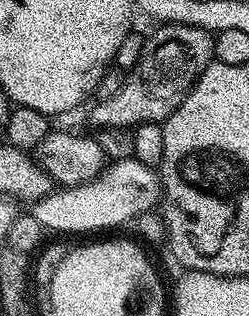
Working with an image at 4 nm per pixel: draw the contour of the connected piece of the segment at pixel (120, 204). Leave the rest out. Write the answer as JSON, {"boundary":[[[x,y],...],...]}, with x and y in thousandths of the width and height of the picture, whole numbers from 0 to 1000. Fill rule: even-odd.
{"boundary":[[[530,497],[514,503],[478,503],[442,513],[422,532],[398,544],[378,566],[349,573],[345,579],[313,573],[297,592],[245,592],[241,598],[201,601],[193,617],[169,620],[165,630],[145,633],[129,646],[124,674],[141,690],[161,699],[181,715],[185,734],[213,737],[213,731],[422,731],[434,718],[486,718],[498,706],[530,709],[546,696],[550,684],[590,674],[594,668],[618,665],[635,652],[639,633],[647,627],[647,573],[635,544],[618,532],[574,522],[554,503]]]}

